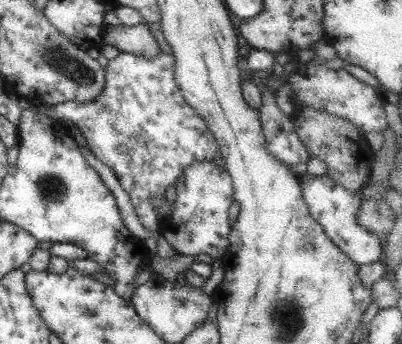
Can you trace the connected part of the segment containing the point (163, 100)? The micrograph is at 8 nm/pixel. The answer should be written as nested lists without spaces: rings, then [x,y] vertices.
[[[119,52],[115,58],[108,60],[103,72],[103,91],[99,93],[95,101],[85,104],[67,101],[54,105],[48,111],[42,107],[32,107],[32,110],[45,113],[49,118],[59,122],[62,119],[69,120],[79,129],[95,159],[113,172],[122,189],[128,194],[139,222],[148,230],[148,237],[142,242],[149,256],[152,257],[156,252],[155,237],[159,235],[160,219],[155,216],[156,211],[151,206],[150,196],[156,195],[163,198],[165,190],[177,182],[183,169],[201,161],[211,163],[213,156],[219,152],[220,146],[216,143],[216,138],[207,130],[204,120],[196,115],[193,108],[187,106],[187,102],[181,97],[173,76],[173,58],[169,54],[161,52],[157,57],[143,58]]]

